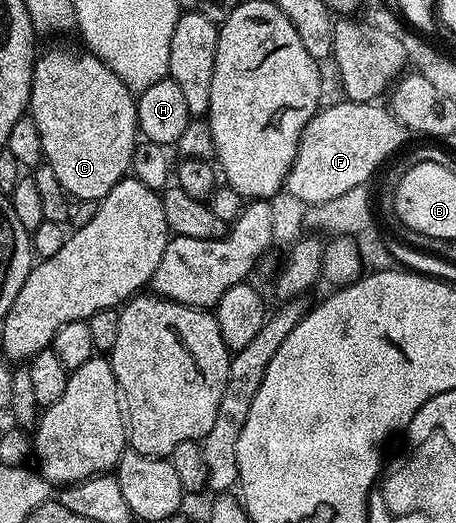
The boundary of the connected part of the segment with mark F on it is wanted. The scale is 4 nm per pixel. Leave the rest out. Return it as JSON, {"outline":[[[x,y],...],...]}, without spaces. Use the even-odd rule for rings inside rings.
{"outline":[[[347,98],[341,101],[329,108],[321,107],[310,118],[288,171],[286,191],[306,206],[324,203],[359,184],[367,185],[376,167],[387,156],[395,157],[405,147],[404,139],[409,139],[404,123],[385,105],[383,108],[383,103],[363,104]]]}

